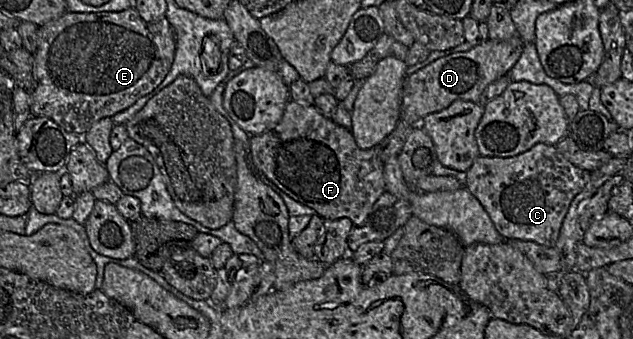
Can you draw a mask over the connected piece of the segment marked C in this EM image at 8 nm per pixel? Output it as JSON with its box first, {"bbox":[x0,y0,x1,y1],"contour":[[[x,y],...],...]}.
{"bbox":[464,143,590,247],"contour":[[[538,143],[511,157],[478,156],[466,171],[464,186],[479,200],[505,241],[527,240],[554,247],[569,206],[590,175],[590,171],[568,161],[554,145]]]}

